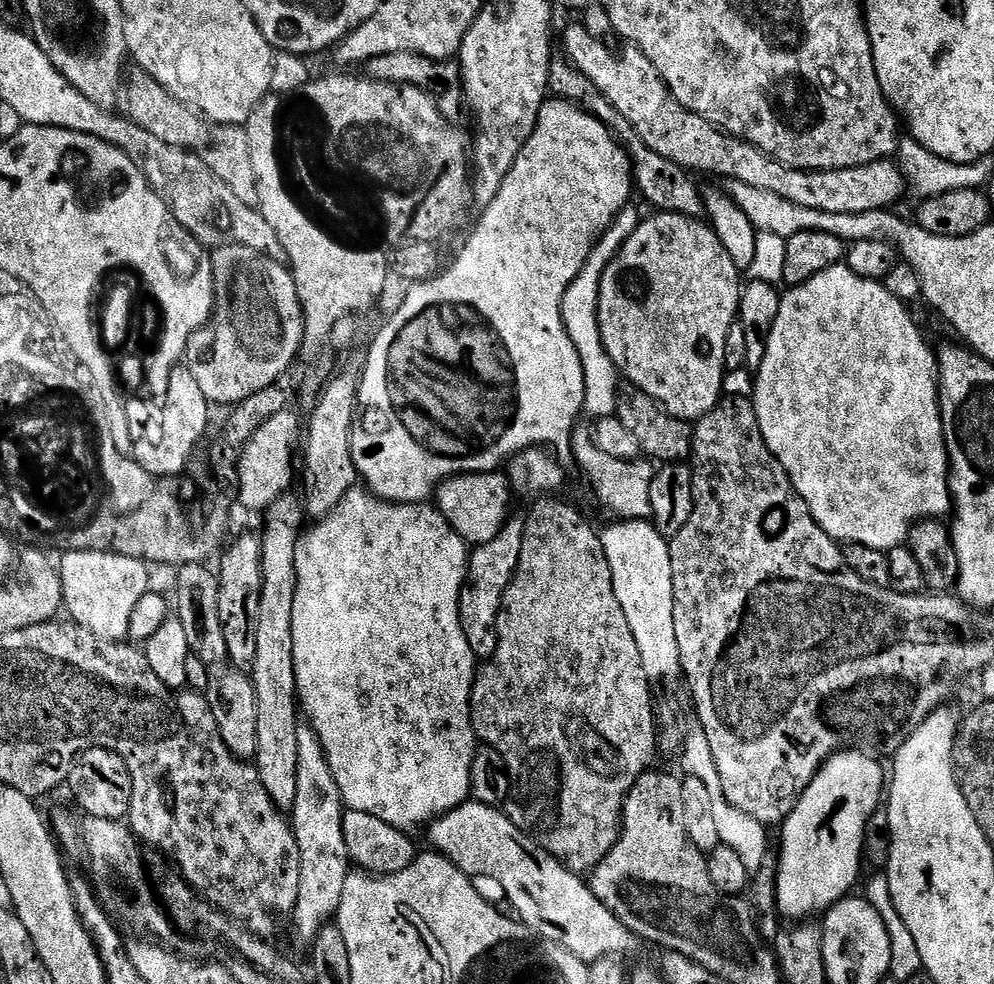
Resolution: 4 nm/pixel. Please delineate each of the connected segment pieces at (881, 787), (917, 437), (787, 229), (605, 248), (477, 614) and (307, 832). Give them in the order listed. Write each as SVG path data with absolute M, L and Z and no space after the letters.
M837 752L824 763L815 779L796 803L796 809L782 825L780 836L780 865L776 868L776 904L784 916L803 921L811 912L823 913L853 891L864 860L864 831L886 796L886 772L880 769L879 759L863 752Z
M847 263L832 264L822 270L822 274L814 274L814 278L789 287L787 291L788 293L783 293L780 301L774 330L770 330L766 358L762 358L762 366L755 373L756 393L751 393L750 396L753 406L756 407L762 438L766 438L766 446L792 479L796 493L806 502L818 526L822 526L822 530L826 530L832 540L844 544L861 544L868 546L870 550L889 553L893 548L901 547L911 537L917 522L944 518L944 515L948 511L949 515L954 508L948 447L944 441L944 414L940 407L937 353L934 348L932 352L931 346L924 341L915 318L908 313L909 305L890 294L884 282L854 274L854 270L850 270Z
M729 179L726 195L742 210L746 218L756 227L757 232L778 234L783 240L789 240L794 234L802 234L802 230L822 230L834 234L845 242L873 239L883 228L896 228L900 220L891 216L891 211L863 212L862 214L830 214L822 210L810 210L806 206L798 206L794 202L786 202L786 198L778 198L771 190L758 190L755 186L746 186L746 182Z
M635 206L623 208L616 216L616 221L602 234L602 238L596 243L594 250L590 250L590 258L586 258L586 266L582 268L578 278L574 282L570 282L570 286L562 298L562 322L566 326L566 334L570 334L570 342L574 342L574 346L578 350L578 358L582 358L584 380L590 386L612 383L615 385L618 380L614 362L602 346L596 303L598 302L600 279L606 266L610 266L610 262L616 257L618 250L622 250L626 238L630 238L630 234L634 234L634 230L638 230L641 219L642 213Z
M509 519L494 542L479 545L471 553L468 566L468 582L464 589L464 599L460 606L460 621L464 627L466 640L477 661L488 662L500 648L500 611L504 608L504 595L518 570L518 558L522 558L524 541L524 520Z
M301 727L298 738L298 774L296 803L290 812L290 823L296 833L302 862L302 886L296 903L294 921L306 935L315 937L337 915L342 890L350 871L348 834L344 830L346 805L334 770L319 736L311 727Z

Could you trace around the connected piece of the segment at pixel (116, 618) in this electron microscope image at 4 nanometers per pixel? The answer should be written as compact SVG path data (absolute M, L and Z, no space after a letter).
M80 548L59 557L64 603L71 619L108 640L124 640L131 630L131 619L138 602L150 591L149 565L138 558L102 550Z

